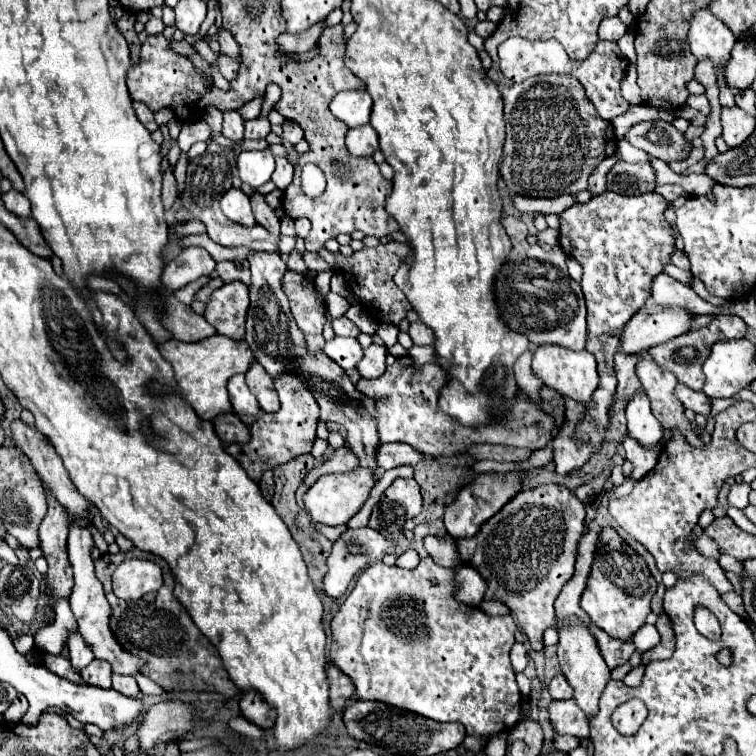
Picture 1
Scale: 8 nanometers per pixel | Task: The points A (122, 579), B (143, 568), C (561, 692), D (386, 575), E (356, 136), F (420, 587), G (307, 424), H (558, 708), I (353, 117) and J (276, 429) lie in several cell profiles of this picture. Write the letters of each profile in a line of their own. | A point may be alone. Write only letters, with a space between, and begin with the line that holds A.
A B
C
D F
E
G J
H
I

